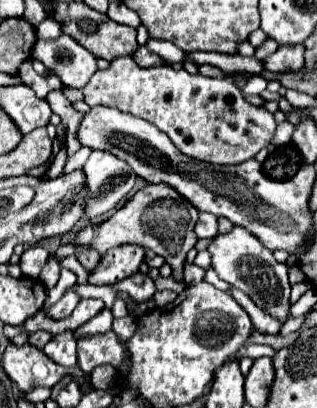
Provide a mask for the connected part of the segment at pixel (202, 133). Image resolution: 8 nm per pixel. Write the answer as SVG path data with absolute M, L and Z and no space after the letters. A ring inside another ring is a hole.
M117 57L109 65L109 69L97 71L81 91L83 91L83 101L89 107L105 105L105 107L115 107L123 113L141 117L153 123L163 133L167 133L173 145L183 155L197 159L197 161L211 163L211 165L239 165L255 157L263 147L271 145L275 129L277 129L273 113L269 113L265 107L255 107L249 101L245 101L245 97L241 95L241 91L237 91L237 85L233 83L233 79L229 79L229 75L221 79L213 79L201 73L191 75L185 69L177 71L171 65L143 69L131 57Z

